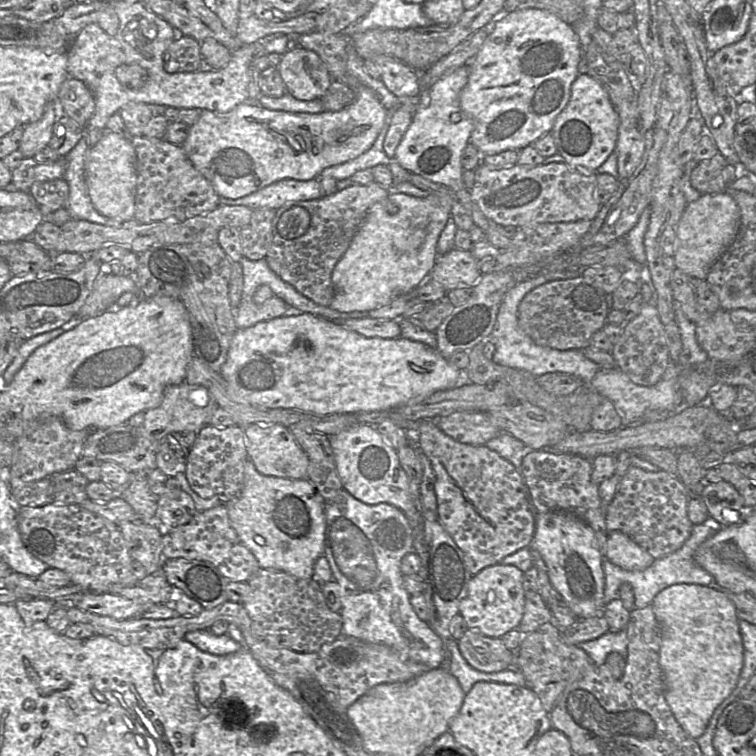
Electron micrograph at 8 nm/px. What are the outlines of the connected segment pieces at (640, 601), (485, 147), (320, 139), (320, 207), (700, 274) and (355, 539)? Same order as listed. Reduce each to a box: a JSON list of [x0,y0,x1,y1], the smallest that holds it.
[[603,516,723,609],[460,9,580,156],[181,85,388,199],[265,181,398,307],[675,191,740,280],[323,488,526,693]]

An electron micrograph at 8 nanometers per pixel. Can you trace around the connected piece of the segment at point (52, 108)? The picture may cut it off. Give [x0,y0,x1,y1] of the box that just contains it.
[19,97,59,158]

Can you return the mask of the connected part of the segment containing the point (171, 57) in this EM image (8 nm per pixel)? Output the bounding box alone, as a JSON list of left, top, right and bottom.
[164,36,205,72]

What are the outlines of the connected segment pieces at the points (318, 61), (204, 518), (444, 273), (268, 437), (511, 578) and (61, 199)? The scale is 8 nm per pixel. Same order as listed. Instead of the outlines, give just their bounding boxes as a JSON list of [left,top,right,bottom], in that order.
[[278,46,332,100],[163,505,262,582],[430,248,482,292],[243,423,308,479],[459,564,525,638],[28,178,69,215]]

